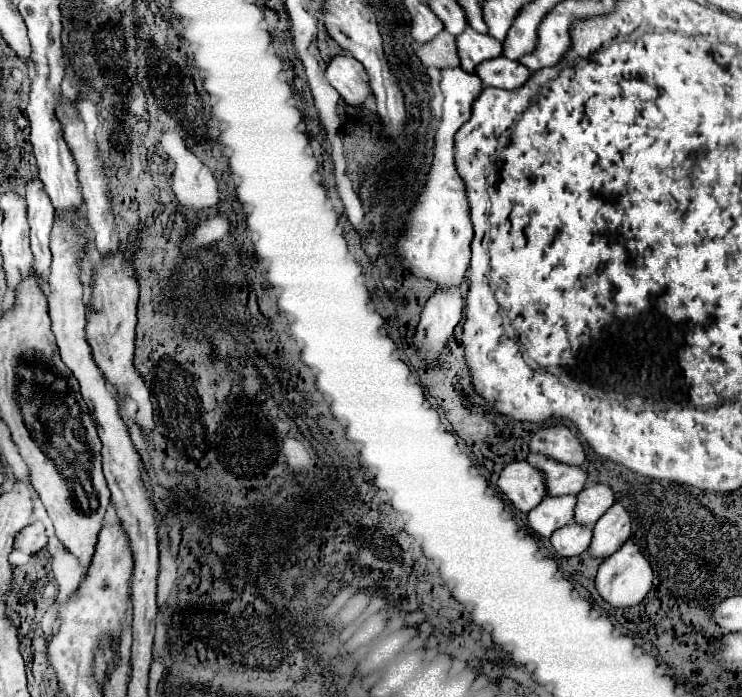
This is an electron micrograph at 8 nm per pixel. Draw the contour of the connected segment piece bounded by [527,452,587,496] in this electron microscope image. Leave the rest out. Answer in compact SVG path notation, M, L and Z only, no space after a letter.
M533 452L527 456L527 462L543 474L547 496L565 496L565 494L575 496L585 486L587 472L583 468L553 464L553 460L545 460L545 456L537 456Z

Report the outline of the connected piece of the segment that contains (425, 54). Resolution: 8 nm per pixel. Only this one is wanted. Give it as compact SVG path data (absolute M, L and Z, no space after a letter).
M445 30L439 32L427 44L417 46L415 54L423 62L423 66L435 66L435 68L455 68L455 66L459 66L455 38L449 36L449 32L445 32Z

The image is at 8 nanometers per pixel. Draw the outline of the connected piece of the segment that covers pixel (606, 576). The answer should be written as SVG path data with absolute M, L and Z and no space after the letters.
M627 540L623 544L623 548L619 548L615 554L611 554L609 558L605 558L599 566L597 578L595 578L595 588L599 592L599 596L609 602L615 608L627 608L627 606L637 606L651 590L651 580L653 580L653 572L651 572L651 564L649 560L641 554L639 546L635 546L631 540Z

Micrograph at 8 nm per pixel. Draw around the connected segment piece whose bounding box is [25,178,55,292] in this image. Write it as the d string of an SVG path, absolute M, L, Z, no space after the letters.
M39 178L27 182L25 190L27 200L27 216L31 226L31 250L33 250L33 270L41 280L41 288L47 292L47 278L49 278L49 264L51 264L51 250L49 250L49 234L55 218L55 208L49 196L43 190Z

